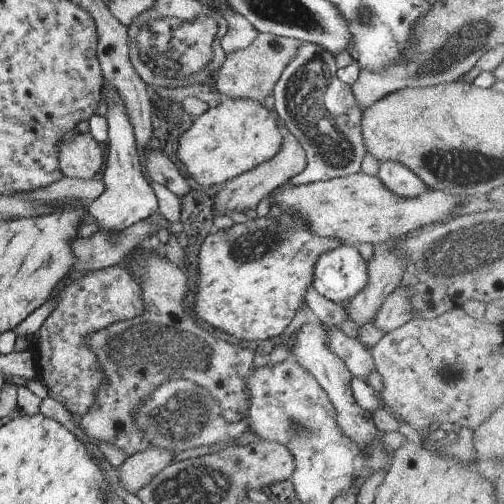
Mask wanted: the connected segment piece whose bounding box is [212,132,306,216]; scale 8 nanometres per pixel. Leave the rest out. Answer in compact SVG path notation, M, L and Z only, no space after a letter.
M285 132L282 146L270 160L263 162L253 168L240 174L236 178L225 182L213 200L212 214L214 216L228 216L229 211L238 211L244 213L249 209L256 209L262 198L269 196L276 188L288 183L294 176L300 174L306 168L306 152L300 146L298 140L292 134Z

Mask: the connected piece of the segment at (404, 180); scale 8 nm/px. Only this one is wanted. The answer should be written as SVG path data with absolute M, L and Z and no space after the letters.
M381 162L377 177L400 198L416 198L429 189L416 174L398 162Z

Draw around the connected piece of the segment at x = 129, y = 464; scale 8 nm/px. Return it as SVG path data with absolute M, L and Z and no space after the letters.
M149 445L144 452L129 456L118 468L120 486L130 494L138 494L154 476L174 460L174 453Z

